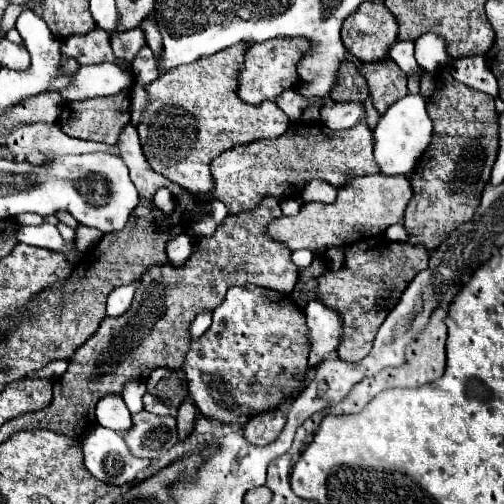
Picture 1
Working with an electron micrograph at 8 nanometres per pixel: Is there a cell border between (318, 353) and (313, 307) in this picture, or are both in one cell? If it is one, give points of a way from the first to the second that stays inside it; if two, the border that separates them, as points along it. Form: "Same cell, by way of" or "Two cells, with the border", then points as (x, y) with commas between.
Same cell, by way of (325, 330)

